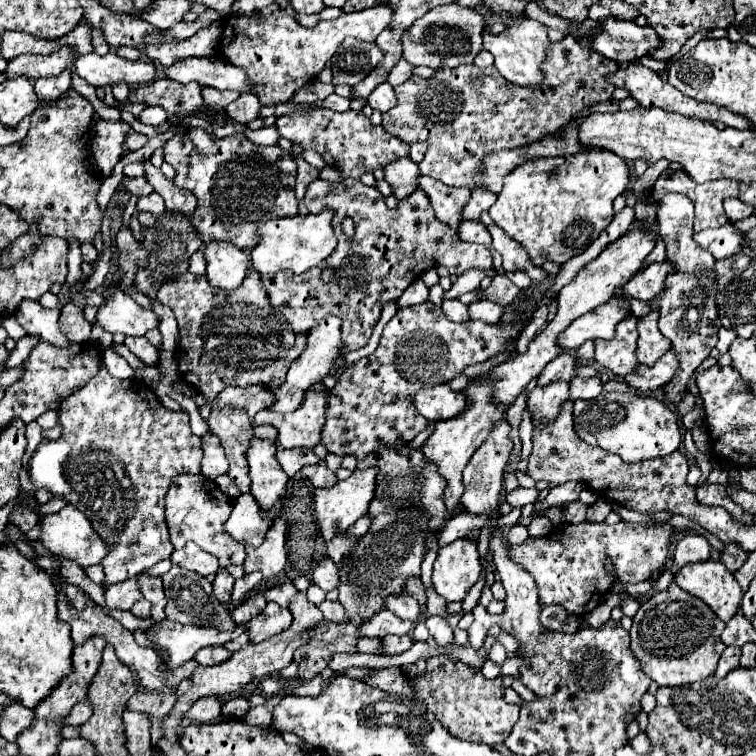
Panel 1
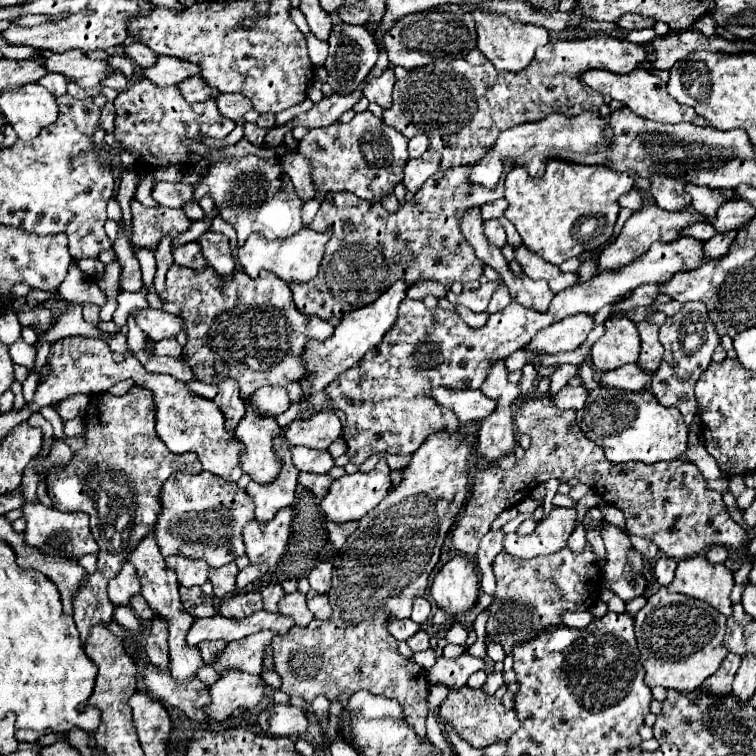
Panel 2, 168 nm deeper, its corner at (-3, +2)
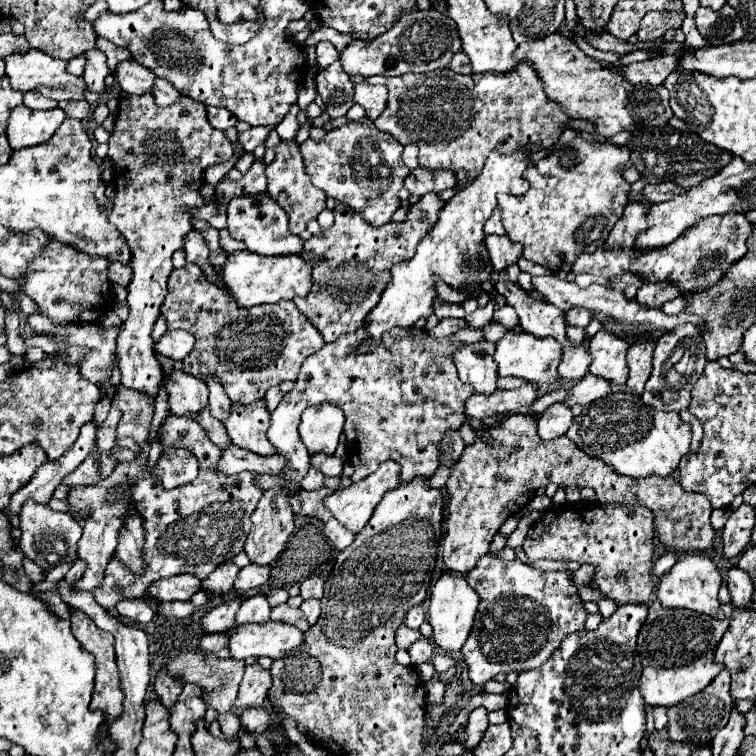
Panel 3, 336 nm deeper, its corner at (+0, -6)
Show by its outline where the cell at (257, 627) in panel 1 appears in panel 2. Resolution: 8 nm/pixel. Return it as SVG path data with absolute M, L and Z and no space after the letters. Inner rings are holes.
M262 630L262 632L256 632L248 638L230 642L226 646L226 650L220 652L218 662L214 664L216 672L228 670L228 668L240 668L248 674L260 674L264 650L266 650L266 646L270 646L274 636L276 636L276 632Z

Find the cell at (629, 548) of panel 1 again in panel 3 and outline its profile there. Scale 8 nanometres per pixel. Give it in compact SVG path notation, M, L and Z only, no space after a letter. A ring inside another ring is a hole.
M485 554L477 562L477 568L465 574L465 580L481 598L473 630L461 648L475 684L485 684L497 674L539 668L567 634L585 626L587 612L573 586L571 572L543 572L521 560L505 562L493 554Z

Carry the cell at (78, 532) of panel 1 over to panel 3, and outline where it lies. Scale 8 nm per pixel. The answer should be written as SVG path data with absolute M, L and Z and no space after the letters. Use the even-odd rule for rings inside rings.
M27 500L19 512L19 528L23 532L21 542L19 542L19 548L23 546L21 552L27 558L31 558L35 564L39 564L45 572L55 568L61 562L73 562L77 558L77 544L81 540L81 526L69 514L53 512L49 506Z

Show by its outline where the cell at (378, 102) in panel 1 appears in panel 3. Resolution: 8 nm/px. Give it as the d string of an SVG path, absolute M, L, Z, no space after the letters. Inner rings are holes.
M359 82L355 86L353 102L361 104L365 108L367 118L375 120L385 108L385 86L371 86L371 84Z

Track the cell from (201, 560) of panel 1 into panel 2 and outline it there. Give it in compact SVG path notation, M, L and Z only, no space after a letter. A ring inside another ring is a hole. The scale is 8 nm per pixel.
M168 556L166 564L170 568L174 568L178 582L182 586L202 586L208 580L208 570L210 566L204 560L192 560L192 558L184 558L184 556Z

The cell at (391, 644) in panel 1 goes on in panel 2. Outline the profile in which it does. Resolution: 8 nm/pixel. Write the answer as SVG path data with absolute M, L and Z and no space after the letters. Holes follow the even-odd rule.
M418 630L418 632L408 640L408 646L410 646L412 652L422 652L422 650L428 650L428 648L430 648L428 640L430 640L428 632L426 632L426 630Z

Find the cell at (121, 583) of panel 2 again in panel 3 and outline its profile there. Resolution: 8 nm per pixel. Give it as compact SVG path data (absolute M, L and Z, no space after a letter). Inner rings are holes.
M167 416L161 424L159 440L165 450L185 448L189 452L195 452L195 458L199 460L199 474L193 482L177 486L173 490L165 490L157 478L153 480L153 476L133 484L131 500L137 512L143 516L145 528L145 568L141 574L135 574L119 558L113 556L109 560L101 586L93 590L97 604L101 604L105 610L115 608L121 598L143 598L145 590L155 580L177 574L193 574L199 580L205 580L219 564L231 560L243 550L245 538L251 528L251 514L255 512L257 502L263 496L263 490L255 482L257 474L225 476L217 470L221 448L217 448L209 440L205 430L197 422L183 416ZM177 538L187 538L187 552L185 542L181 546L181 540ZM165 566L171 569L167 571Z

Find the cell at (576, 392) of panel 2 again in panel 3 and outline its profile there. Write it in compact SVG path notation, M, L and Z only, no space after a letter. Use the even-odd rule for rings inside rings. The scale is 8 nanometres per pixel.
M557 402L549 406L549 412L545 412L545 416L541 416L537 424L537 434L541 440L553 440L563 436L571 424L573 424L571 410L565 408L565 404Z

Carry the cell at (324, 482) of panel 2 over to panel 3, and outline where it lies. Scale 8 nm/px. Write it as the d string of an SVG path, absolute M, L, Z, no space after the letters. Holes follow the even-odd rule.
M319 488L319 490L301 490L291 496L291 508L293 514L299 518L319 518L321 522L327 522L331 518L331 512L325 508L323 498L329 496L331 488Z

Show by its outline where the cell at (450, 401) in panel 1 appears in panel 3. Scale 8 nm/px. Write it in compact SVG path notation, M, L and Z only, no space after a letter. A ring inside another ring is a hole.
M523 384L513 390L495 390L493 394L473 394L467 400L465 414L477 420L501 416L501 414L515 414L523 406L531 406L537 400L537 386Z

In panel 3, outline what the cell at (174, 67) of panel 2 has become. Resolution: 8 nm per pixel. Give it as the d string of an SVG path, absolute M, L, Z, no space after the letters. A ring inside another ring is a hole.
M125 60L117 64L113 76L117 78L117 84L121 86L123 92L129 94L147 94L149 88L153 86L153 72L147 72L147 68L141 68L135 60Z

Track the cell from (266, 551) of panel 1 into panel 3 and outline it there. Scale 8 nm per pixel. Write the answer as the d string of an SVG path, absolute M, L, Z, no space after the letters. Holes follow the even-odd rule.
M279 486L267 490L263 494L263 498L259 500L257 510L253 512L251 520L253 520L253 528L251 528L251 532L247 536L247 542L245 542L245 552L247 552L249 560L255 562L255 564L275 562L277 556L283 552L289 536L295 530L295 516L293 516L293 510L289 506L289 494Z

